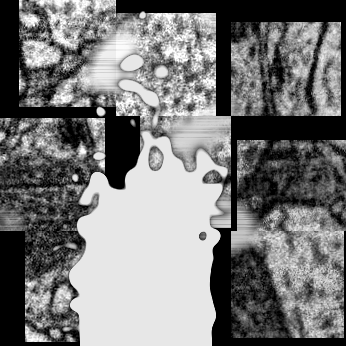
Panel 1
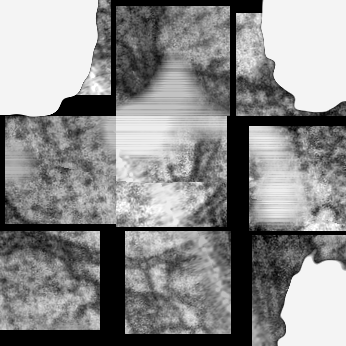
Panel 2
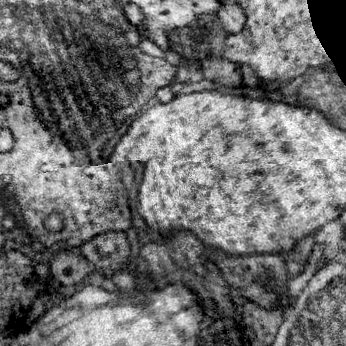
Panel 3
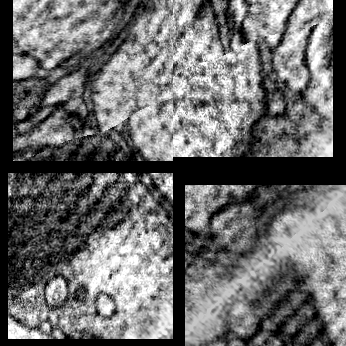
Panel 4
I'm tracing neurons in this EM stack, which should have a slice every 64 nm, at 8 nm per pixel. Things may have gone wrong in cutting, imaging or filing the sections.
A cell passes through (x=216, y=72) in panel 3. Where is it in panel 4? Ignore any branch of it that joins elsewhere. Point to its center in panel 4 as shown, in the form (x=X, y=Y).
(x=70, y=87)

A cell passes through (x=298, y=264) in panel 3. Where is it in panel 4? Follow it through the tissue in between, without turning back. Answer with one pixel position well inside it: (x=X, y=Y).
(x=276, y=103)

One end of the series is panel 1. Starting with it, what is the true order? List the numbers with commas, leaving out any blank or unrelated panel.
1, 4, 2, 3

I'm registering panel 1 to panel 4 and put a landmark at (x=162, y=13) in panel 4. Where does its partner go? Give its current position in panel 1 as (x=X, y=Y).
(x=152, y=21)

